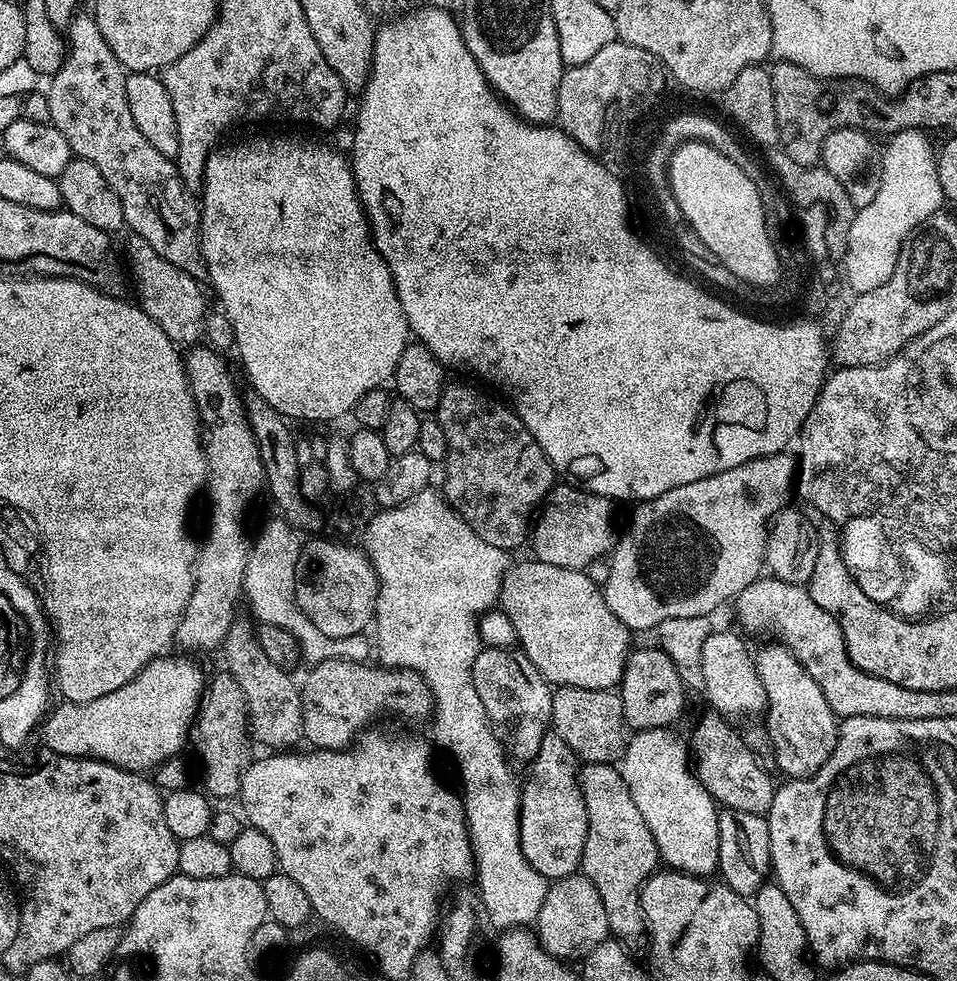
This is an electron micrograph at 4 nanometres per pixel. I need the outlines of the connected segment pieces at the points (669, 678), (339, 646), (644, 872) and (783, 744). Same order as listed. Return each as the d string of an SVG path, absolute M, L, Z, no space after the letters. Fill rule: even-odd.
M659 646L629 651L624 677L618 685L624 723L629 729L667 728L684 712L686 687L675 669L674 662Z
M270 519L263 525L260 537L252 540L252 549L248 555L246 578L243 595L252 606L252 612L260 624L280 626L298 642L303 663L308 666L321 664L323 660L345 660L346 662L365 663L370 656L370 640L367 635L347 636L346 638L330 638L302 614L296 605L296 578L302 544L296 541L297 529L292 528L285 520L274 524Z
M584 764L580 768L580 789L586 802L586 818L588 829L586 830L586 846L582 850L582 862L579 871L590 882L594 882L594 890L602 898L602 906L606 906L606 922L608 931L615 939L625 946L633 946L640 939L645 939L646 925L644 923L644 911L640 909L640 891L652 873L657 871L661 863L660 851L654 842L654 834L650 834L650 826L642 819L634 798L630 798L630 790L626 782L622 782L622 774L619 767L611 764Z
M771 642L754 652L758 678L766 690L766 723L774 742L774 759L780 772L788 778L812 776L830 758L838 735L838 718L826 702L826 694L806 674L804 667L789 648Z

